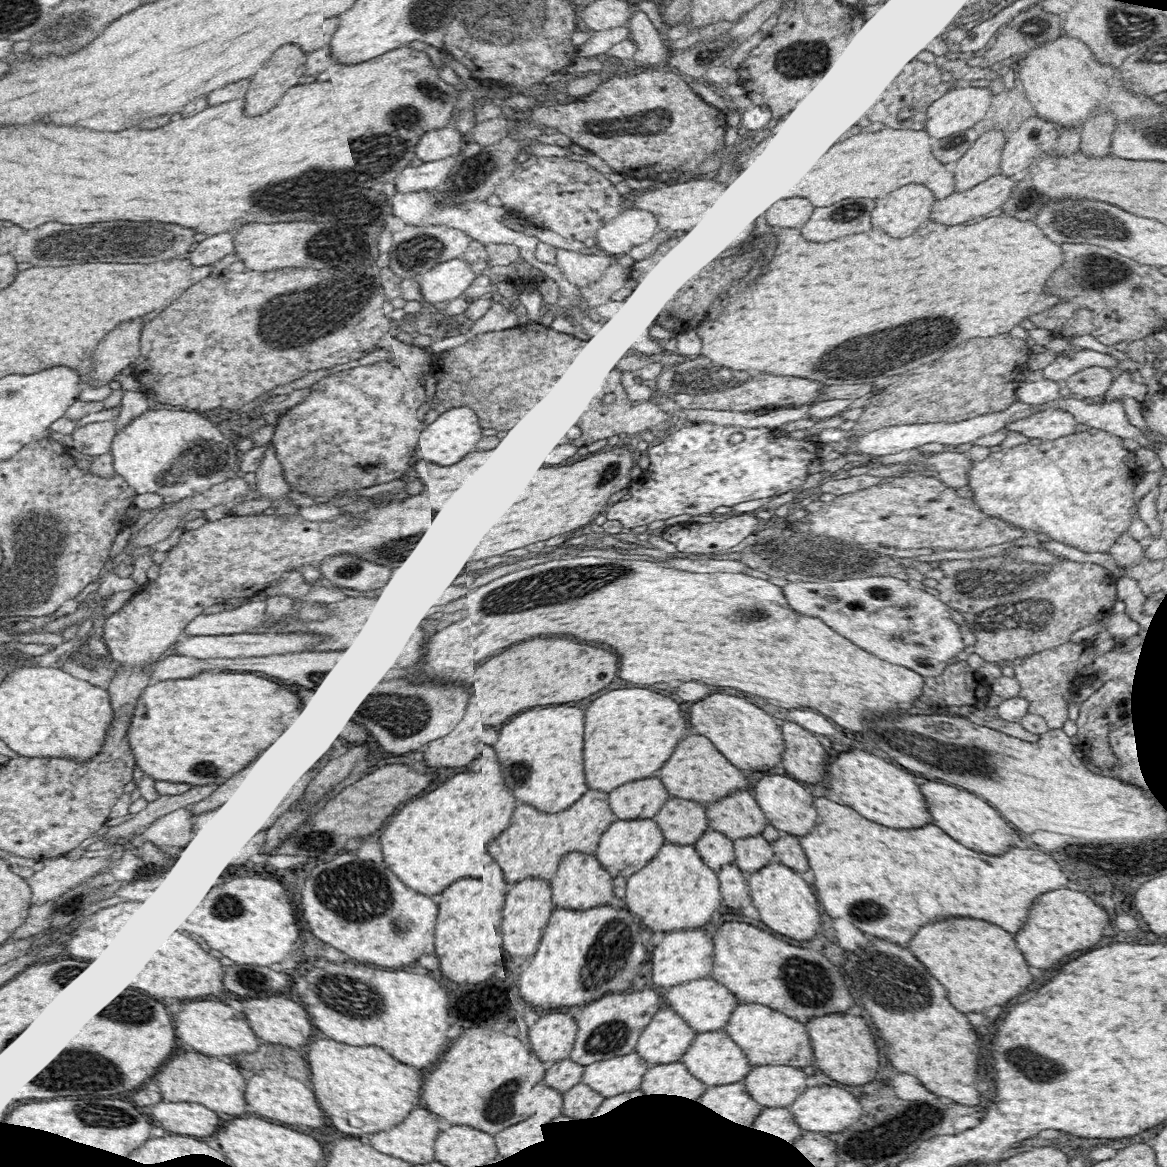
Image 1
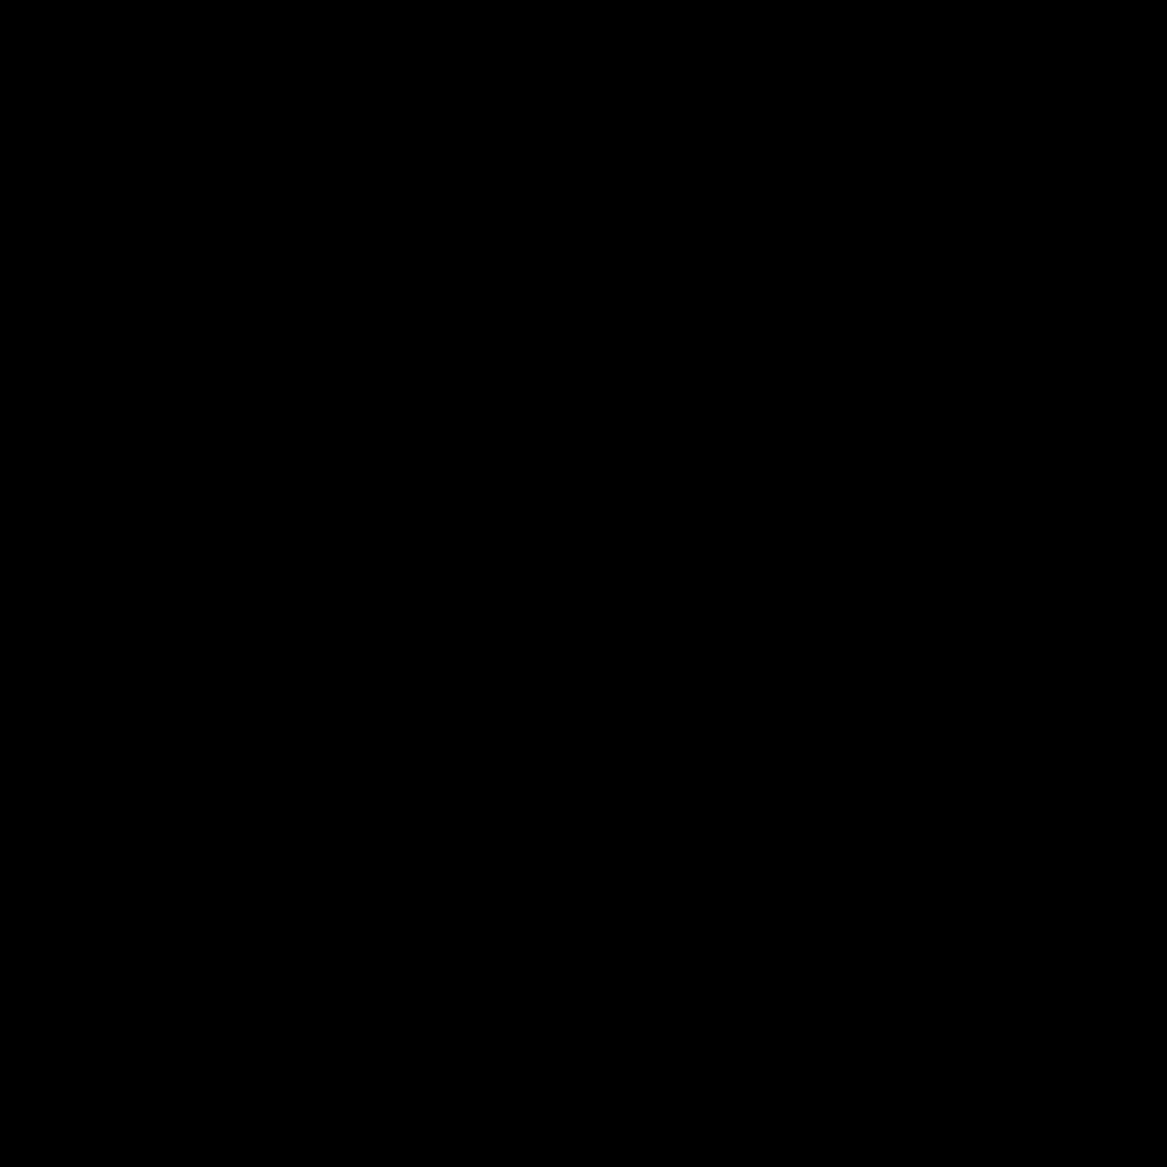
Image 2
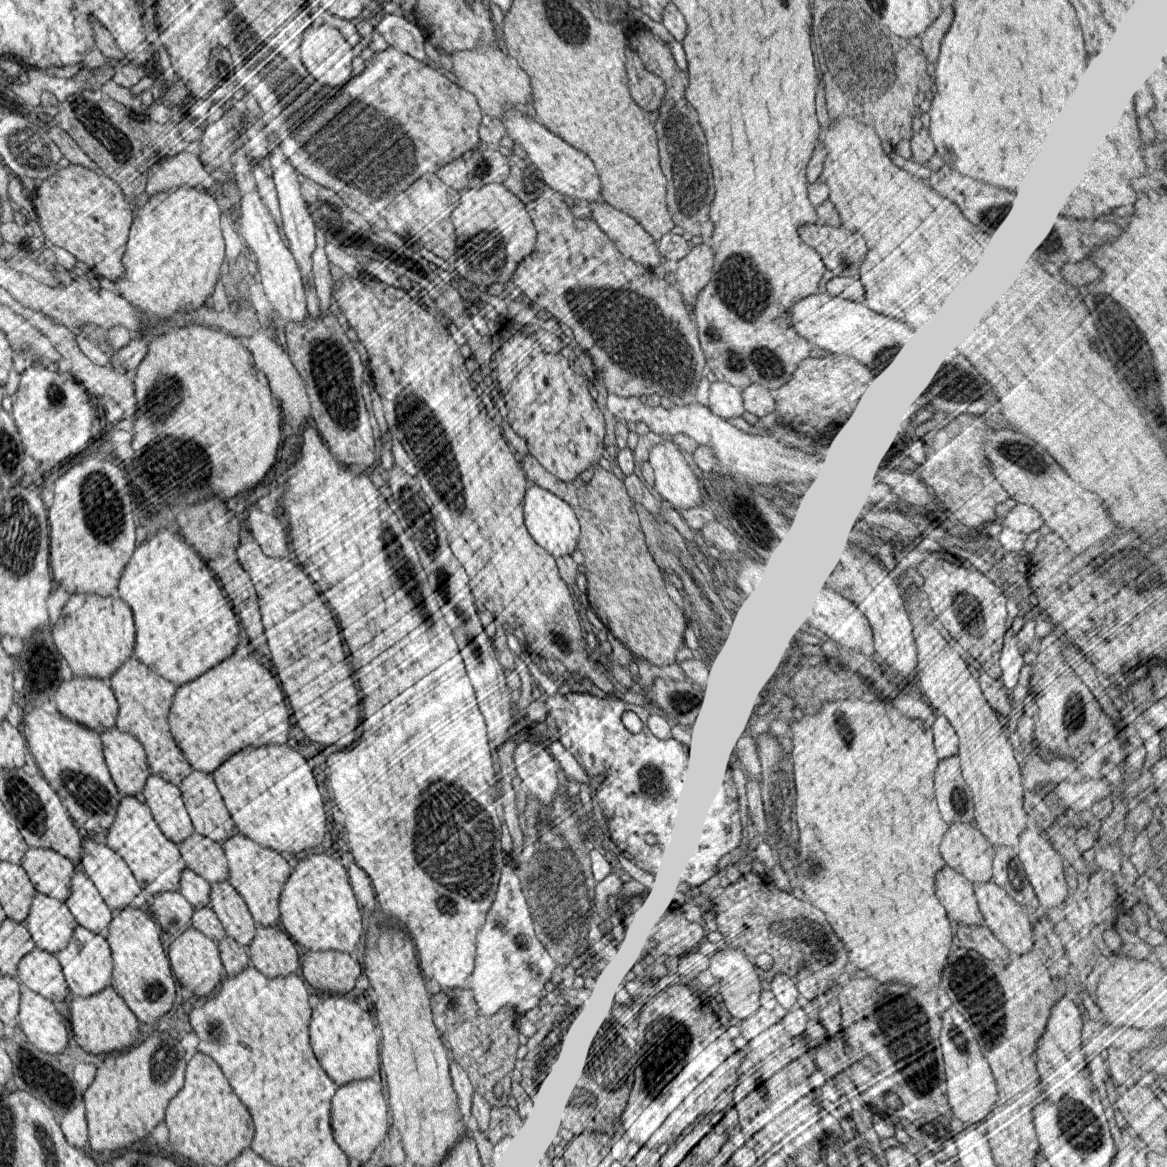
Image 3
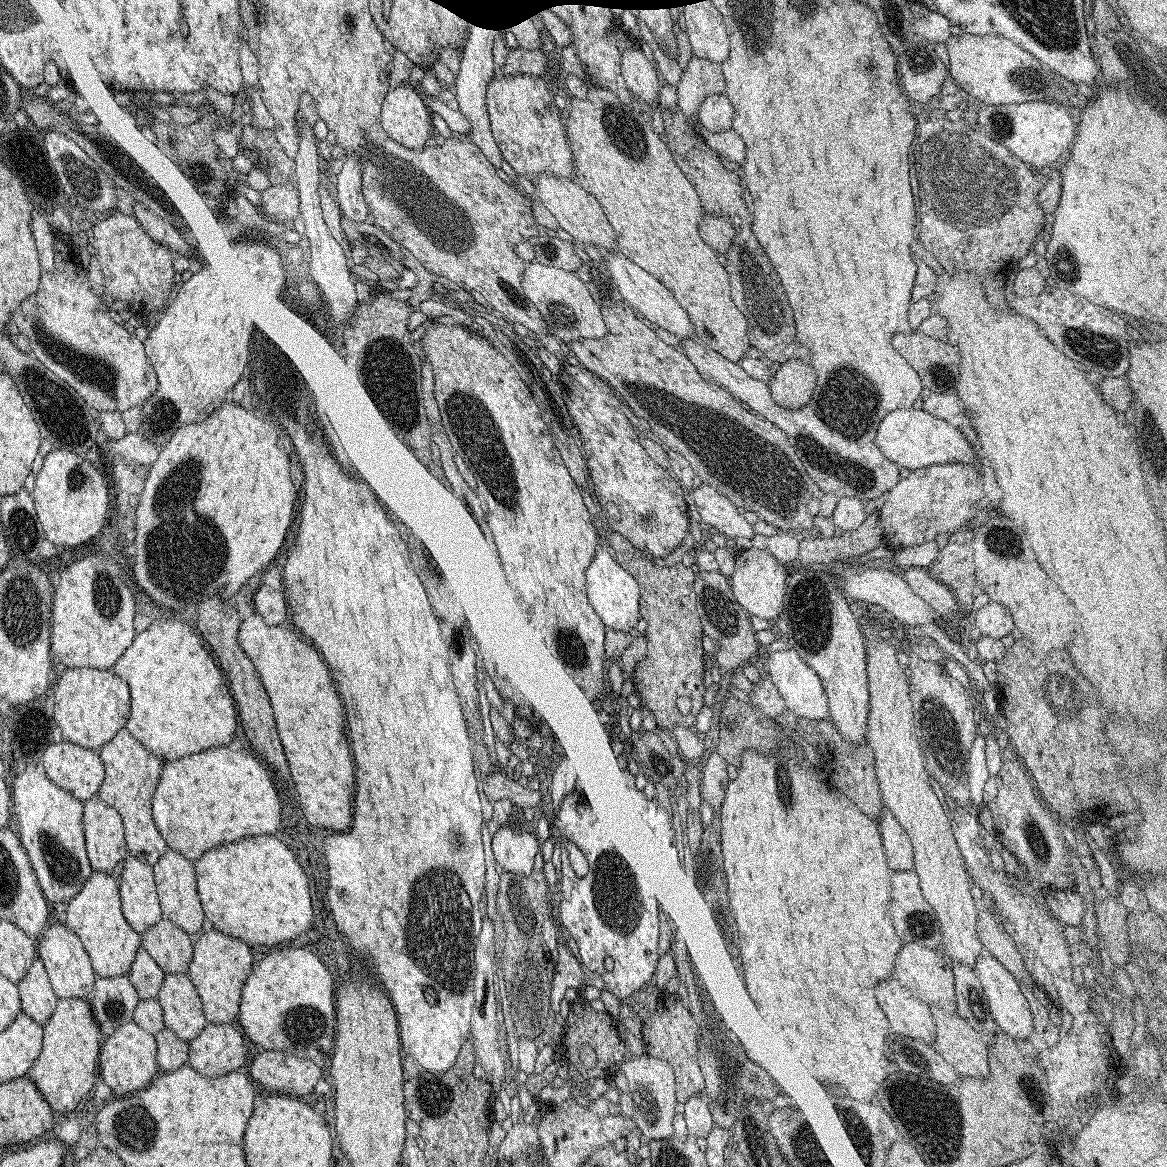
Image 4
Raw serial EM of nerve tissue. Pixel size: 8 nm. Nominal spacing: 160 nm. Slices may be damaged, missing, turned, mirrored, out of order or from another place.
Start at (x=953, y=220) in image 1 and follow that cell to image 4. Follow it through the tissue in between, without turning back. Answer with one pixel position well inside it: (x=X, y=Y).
(x=909, y=1015)

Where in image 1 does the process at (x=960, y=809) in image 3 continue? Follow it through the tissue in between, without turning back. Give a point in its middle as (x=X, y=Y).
(x=847, y=217)

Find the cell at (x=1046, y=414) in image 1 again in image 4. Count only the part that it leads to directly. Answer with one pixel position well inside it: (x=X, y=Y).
(x=652, y=1086)

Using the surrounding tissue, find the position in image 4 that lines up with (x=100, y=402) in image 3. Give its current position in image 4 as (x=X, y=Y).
(x=122, y=477)

